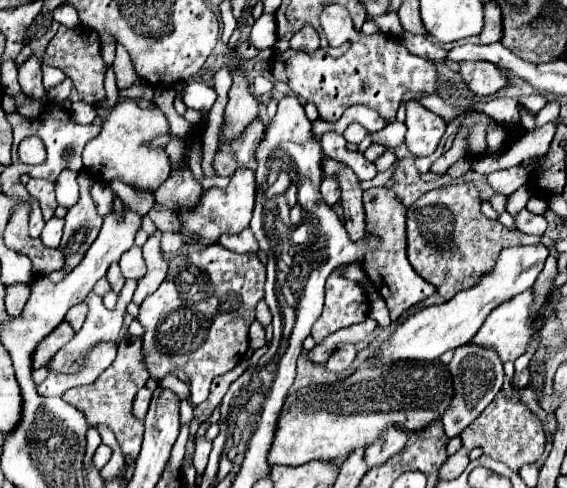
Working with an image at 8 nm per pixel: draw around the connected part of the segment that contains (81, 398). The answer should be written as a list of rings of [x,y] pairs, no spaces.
[[[126,334],[118,344],[116,360],[98,376],[98,380],[94,384],[70,388],[62,396],[66,402],[80,408],[86,414],[86,418],[90,420],[90,424],[108,426],[114,432],[124,458],[138,458],[140,444],[142,444],[142,434],[144,434],[144,424],[138,418],[134,418],[134,414],[132,414],[134,396],[146,384],[146,380],[150,378],[150,374],[142,366],[140,348],[142,348],[142,340],[136,338],[136,336]]]

